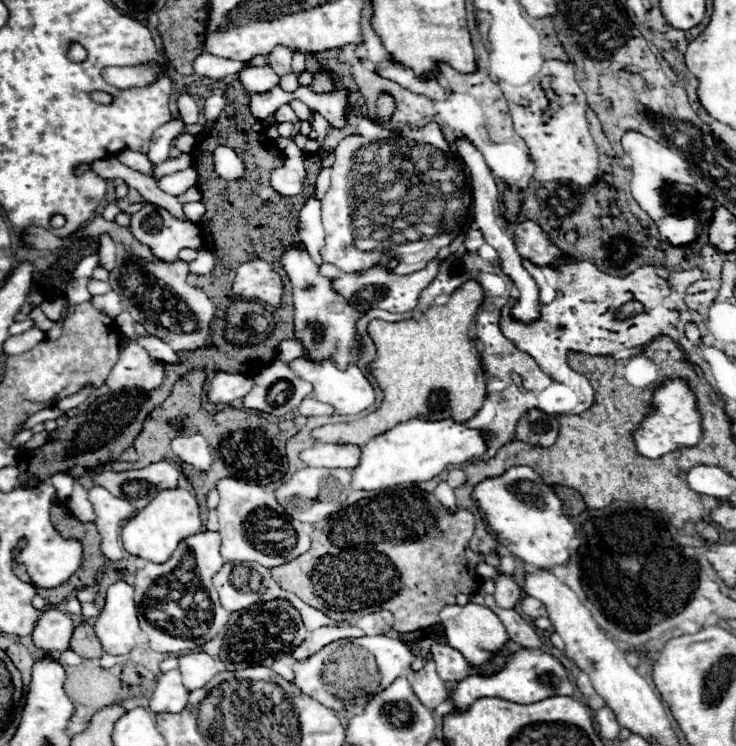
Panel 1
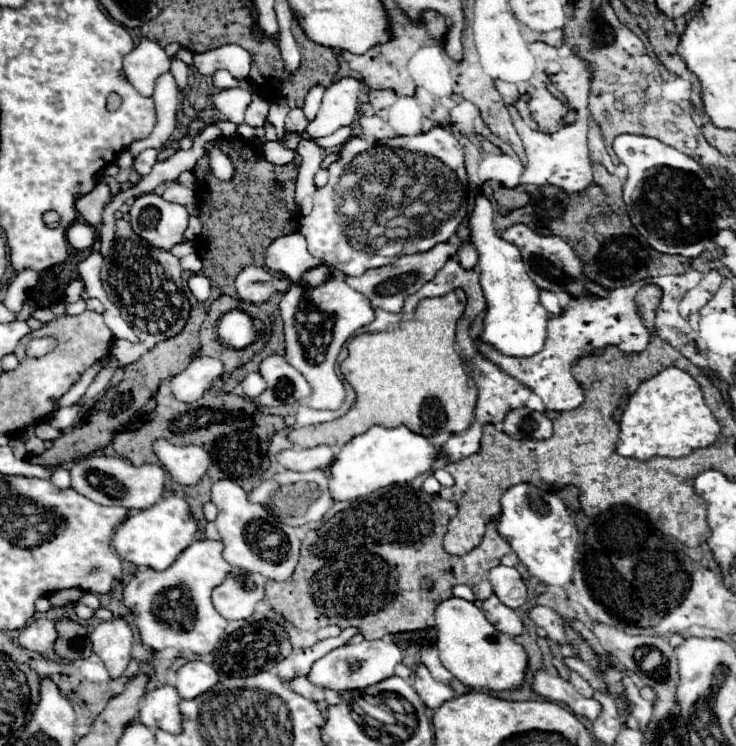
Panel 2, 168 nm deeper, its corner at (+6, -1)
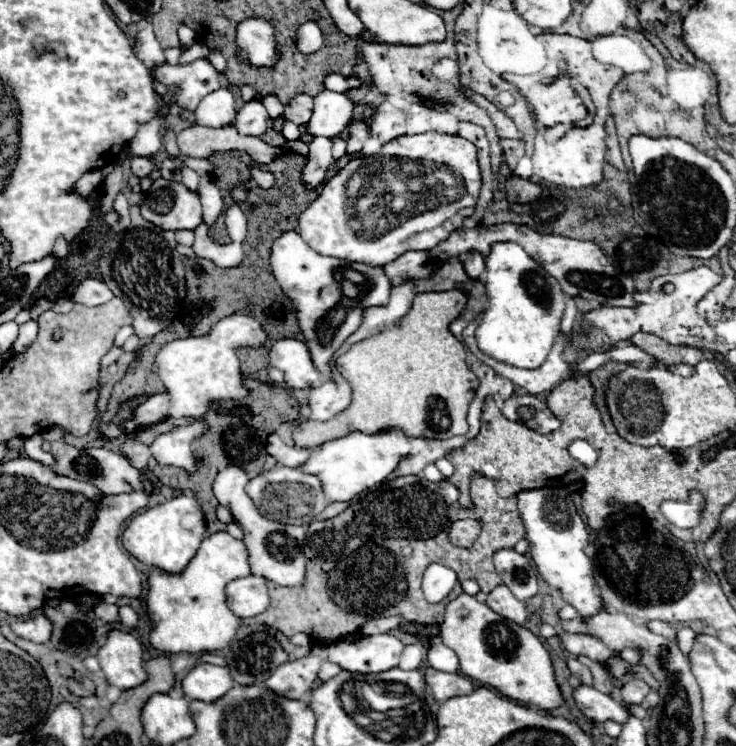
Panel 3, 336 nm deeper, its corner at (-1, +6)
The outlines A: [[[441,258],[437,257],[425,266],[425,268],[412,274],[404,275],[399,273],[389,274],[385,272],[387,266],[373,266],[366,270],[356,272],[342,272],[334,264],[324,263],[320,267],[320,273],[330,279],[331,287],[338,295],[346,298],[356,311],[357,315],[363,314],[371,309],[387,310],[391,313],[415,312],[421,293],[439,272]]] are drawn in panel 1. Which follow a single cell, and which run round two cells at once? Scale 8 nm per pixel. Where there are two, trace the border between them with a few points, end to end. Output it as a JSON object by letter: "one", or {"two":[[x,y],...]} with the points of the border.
{"A":"one"}

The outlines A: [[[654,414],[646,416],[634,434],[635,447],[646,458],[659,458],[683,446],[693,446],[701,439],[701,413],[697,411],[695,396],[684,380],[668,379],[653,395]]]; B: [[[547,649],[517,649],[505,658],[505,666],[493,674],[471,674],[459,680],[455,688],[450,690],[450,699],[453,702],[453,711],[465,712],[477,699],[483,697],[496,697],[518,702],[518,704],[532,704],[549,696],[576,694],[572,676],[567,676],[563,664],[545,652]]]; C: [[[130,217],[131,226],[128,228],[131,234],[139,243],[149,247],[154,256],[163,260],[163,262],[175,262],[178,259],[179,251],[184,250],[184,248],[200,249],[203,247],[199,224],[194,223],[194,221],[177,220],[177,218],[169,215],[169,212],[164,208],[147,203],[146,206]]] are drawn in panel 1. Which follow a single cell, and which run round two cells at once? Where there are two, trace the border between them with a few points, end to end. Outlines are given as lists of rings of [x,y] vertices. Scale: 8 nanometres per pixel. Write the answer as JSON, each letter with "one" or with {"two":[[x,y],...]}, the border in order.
{"A":"one","B":"one","C":"one"}

